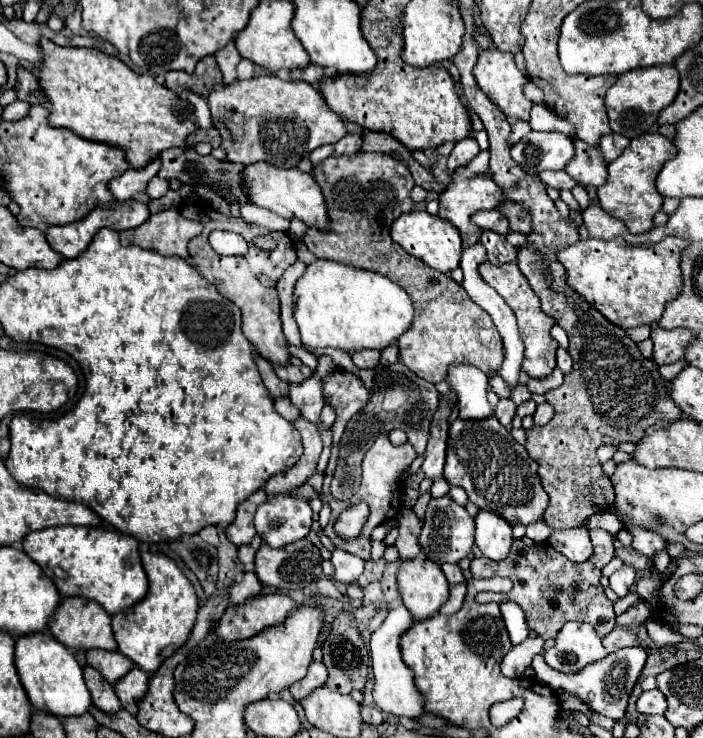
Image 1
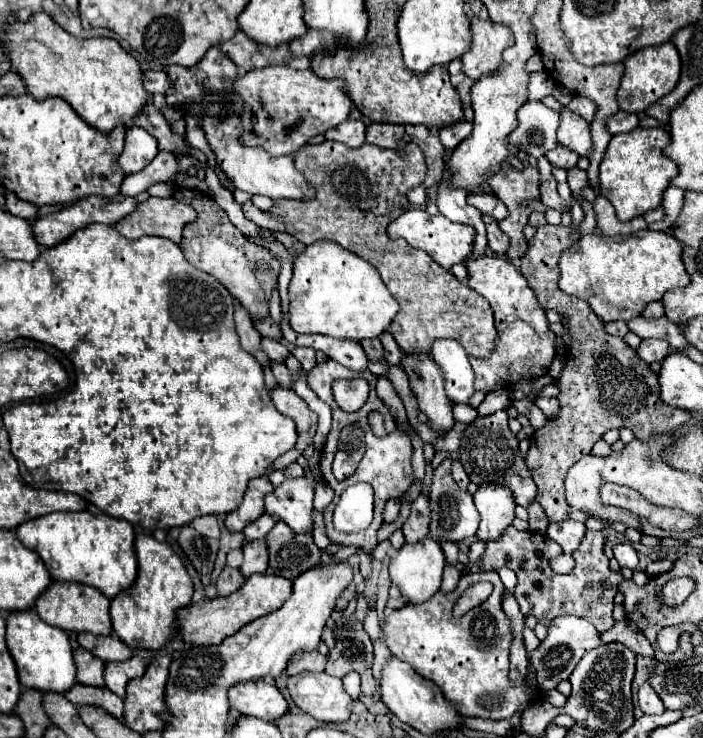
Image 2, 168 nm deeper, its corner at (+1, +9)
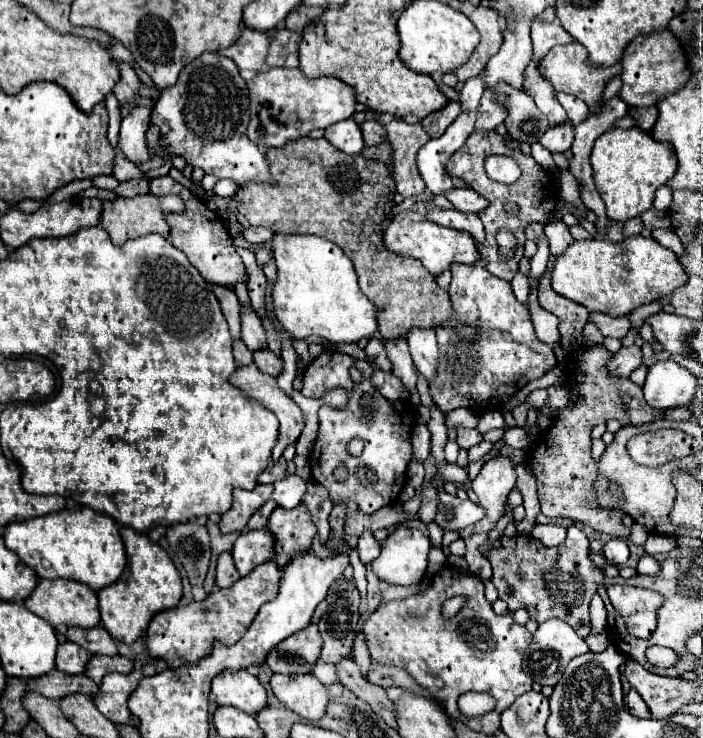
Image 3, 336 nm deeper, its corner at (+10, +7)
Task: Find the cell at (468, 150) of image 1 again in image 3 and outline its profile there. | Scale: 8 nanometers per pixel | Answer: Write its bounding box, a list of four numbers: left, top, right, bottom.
[422,101,462,137]

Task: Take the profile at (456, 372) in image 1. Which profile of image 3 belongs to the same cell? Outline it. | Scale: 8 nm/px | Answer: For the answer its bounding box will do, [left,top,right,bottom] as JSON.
[406,329,440,383]

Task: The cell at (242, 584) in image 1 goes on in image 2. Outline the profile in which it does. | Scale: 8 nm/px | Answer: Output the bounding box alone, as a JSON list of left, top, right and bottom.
[241,539,267,579]

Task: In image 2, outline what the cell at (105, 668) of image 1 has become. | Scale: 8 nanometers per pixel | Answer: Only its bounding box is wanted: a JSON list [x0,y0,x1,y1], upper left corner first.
[79,633,133,661]

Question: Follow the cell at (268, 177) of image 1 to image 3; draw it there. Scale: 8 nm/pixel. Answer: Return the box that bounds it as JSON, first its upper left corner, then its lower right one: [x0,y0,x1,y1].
[152,53,274,185]

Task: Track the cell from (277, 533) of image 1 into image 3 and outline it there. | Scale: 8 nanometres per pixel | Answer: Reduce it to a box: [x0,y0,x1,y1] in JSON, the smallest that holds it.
[272,475,308,509]

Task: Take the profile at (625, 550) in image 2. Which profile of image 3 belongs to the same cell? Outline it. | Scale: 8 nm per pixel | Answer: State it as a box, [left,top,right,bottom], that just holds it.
[604,539,628,567]

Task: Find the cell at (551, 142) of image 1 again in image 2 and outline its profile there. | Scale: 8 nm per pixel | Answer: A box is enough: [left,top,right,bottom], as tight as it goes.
[509,101,559,157]

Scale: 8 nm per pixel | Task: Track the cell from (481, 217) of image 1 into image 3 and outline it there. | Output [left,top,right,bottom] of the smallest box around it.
[446,189,490,213]

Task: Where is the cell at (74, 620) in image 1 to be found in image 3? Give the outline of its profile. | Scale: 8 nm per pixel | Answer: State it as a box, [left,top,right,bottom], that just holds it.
[24,579,100,627]

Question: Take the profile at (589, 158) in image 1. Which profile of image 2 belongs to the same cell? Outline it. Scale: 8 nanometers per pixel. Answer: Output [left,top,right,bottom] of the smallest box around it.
[557,107,591,157]

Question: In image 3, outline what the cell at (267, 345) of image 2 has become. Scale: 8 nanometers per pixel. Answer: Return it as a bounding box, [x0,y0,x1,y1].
[242,309,268,351]

